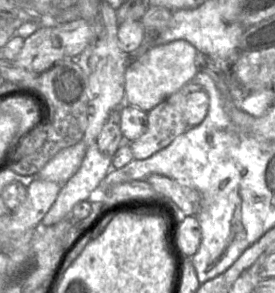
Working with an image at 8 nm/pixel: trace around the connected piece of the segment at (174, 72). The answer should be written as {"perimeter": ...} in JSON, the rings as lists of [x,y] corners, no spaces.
{"perimeter":[[[187,40],[159,44],[136,56],[125,73],[125,103],[149,112],[193,81],[201,70],[201,55]]]}

